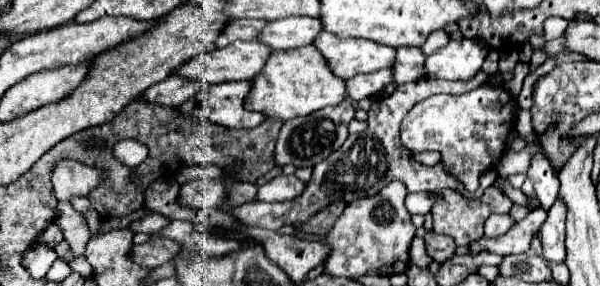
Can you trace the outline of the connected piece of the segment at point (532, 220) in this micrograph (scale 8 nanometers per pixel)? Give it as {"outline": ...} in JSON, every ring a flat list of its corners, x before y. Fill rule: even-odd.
{"outline":[[537,207,535,211,531,211,523,221,515,223,505,235,497,237,497,239,485,239,481,237,479,241,473,241,471,253,479,253,479,251,489,251,489,253,497,253,497,255,511,255,511,253,527,253,531,247,531,239,539,233,543,221,547,217,547,211]]}

